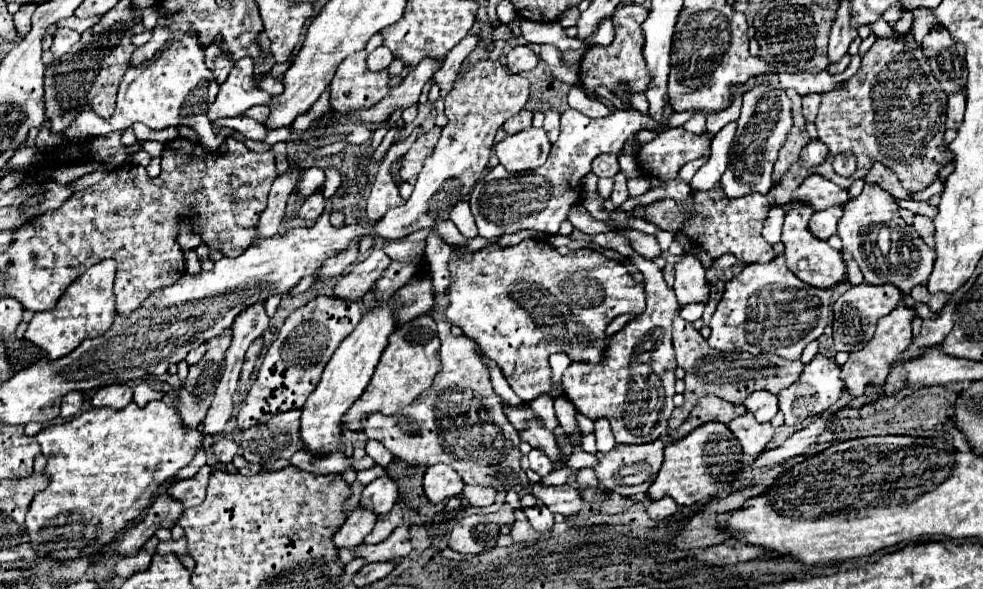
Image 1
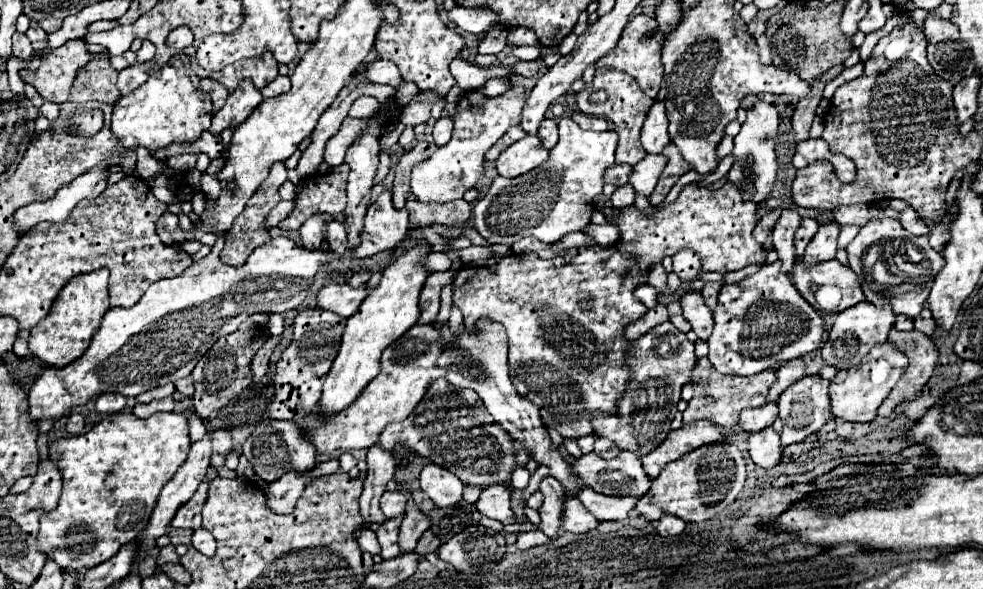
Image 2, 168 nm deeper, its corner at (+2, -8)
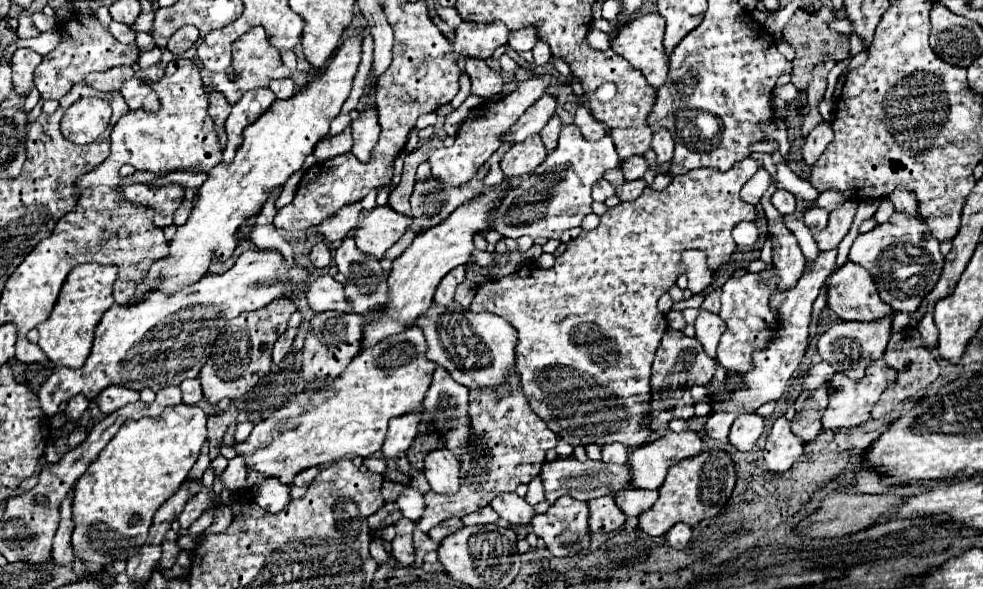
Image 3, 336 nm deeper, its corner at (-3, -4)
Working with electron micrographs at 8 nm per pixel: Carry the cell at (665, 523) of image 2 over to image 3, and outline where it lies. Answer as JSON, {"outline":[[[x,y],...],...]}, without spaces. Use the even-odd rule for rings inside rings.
{"outline":[[[686,524],[672,526],[672,528],[668,530],[668,534],[666,534],[668,544],[670,544],[672,548],[676,548],[676,550],[684,550],[684,548],[688,546],[690,538],[692,538],[692,528],[686,526]]]}

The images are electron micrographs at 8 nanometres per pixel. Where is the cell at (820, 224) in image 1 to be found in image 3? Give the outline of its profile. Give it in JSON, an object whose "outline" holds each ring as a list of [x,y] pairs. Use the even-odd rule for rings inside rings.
{"outline":[[[830,250],[826,254],[818,254],[818,260],[814,262],[812,268],[806,268],[798,284],[788,290],[784,296],[786,300],[778,306],[778,328],[776,336],[770,340],[770,344],[762,350],[754,350],[752,354],[752,368],[742,374],[742,384],[730,384],[728,386],[728,398],[724,402],[714,402],[712,412],[704,424],[704,432],[710,438],[720,440],[722,444],[728,442],[728,432],[732,422],[740,414],[756,412],[762,404],[766,402],[776,402],[782,398],[788,380],[800,366],[804,352],[808,348],[808,334],[810,334],[810,322],[812,322],[812,304],[824,284],[824,280],[830,276],[830,270],[834,270],[834,260],[836,260],[836,250]]]}

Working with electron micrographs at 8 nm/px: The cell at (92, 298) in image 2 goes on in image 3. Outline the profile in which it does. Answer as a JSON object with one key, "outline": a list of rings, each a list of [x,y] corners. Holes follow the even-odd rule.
{"outline":[[[78,264],[72,268],[68,274],[58,302],[46,322],[38,326],[40,340],[38,346],[46,352],[46,356],[56,364],[56,366],[68,366],[68,368],[78,368],[86,362],[92,340],[94,340],[94,330],[98,322],[102,320],[104,312],[114,304],[112,298],[112,284],[116,282],[118,270],[116,266],[100,266],[100,264]]]}

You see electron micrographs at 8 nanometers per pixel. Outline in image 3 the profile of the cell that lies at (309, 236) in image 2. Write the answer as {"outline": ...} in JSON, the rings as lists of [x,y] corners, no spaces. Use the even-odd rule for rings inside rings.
{"outline":[[[318,242],[312,252],[310,252],[310,260],[316,268],[326,268],[330,262],[332,262],[332,254],[330,254],[330,248],[324,244],[324,242]]]}

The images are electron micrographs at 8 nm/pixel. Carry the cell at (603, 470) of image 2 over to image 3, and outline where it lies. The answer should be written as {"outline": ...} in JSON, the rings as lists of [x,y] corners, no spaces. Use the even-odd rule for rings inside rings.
{"outline":[[[564,458],[564,460],[552,460],[546,462],[540,470],[540,478],[544,484],[544,498],[554,504],[560,496],[572,496],[576,500],[594,500],[604,494],[612,494],[616,490],[622,490],[628,486],[628,466],[626,464],[606,464],[602,460],[586,460],[578,462],[574,458]]]}

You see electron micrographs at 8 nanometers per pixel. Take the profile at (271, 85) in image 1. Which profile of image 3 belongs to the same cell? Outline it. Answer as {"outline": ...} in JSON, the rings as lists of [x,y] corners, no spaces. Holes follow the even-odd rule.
{"outline":[[[290,78],[274,80],[274,82],[270,82],[270,90],[276,94],[278,100],[288,100],[294,94],[294,82]]]}

